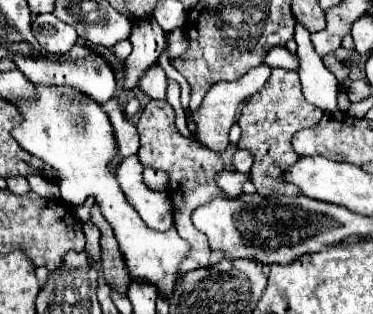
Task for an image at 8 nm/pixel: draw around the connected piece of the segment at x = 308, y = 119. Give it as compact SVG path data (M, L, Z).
M272 70L268 82L262 90L248 96L242 108L242 114L238 118L238 126L242 128L242 136L238 146L244 150L250 150L254 154L254 166L252 166L252 182L258 188L258 194L262 196L294 196L300 194L296 186L288 186L288 182L282 182L282 174L300 158L292 150L292 136L298 130L310 128L320 122L322 110L316 106L310 106L302 98L300 90L300 78L294 72L288 70Z

